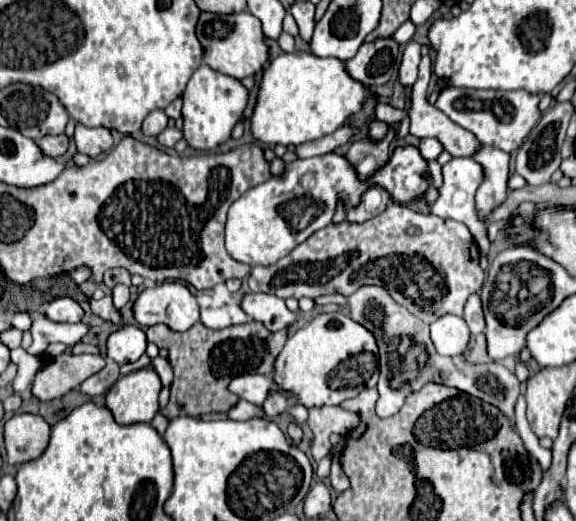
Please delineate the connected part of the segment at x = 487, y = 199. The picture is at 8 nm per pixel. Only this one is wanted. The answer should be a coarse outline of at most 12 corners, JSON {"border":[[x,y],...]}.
{"border":[[479,146],[483,168],[477,214],[483,218],[507,196],[509,154]]}

